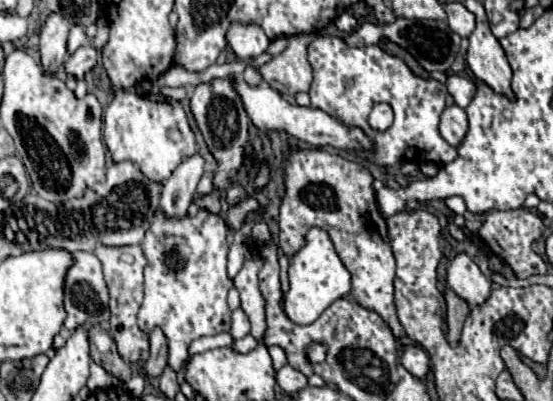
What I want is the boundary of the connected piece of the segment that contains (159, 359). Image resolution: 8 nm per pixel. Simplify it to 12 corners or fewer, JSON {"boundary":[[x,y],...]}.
{"boundary":[[151,331],[151,355],[145,373],[159,377],[167,365],[167,341]]}

